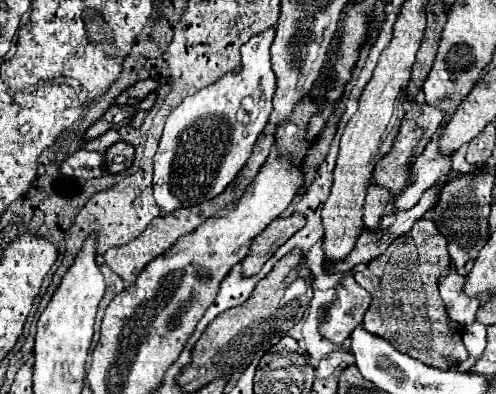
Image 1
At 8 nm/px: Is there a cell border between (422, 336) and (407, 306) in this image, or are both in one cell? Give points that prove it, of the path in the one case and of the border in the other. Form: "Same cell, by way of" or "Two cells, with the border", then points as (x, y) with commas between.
Same cell, by way of (410, 323)

